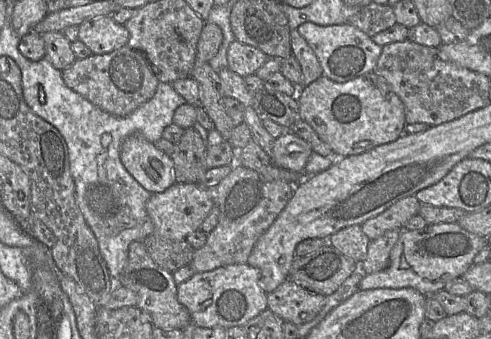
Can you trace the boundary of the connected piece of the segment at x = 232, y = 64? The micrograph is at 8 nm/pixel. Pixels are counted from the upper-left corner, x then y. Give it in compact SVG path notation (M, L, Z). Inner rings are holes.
M234 40L227 51L228 68L246 77L255 72L269 59L260 49Z

